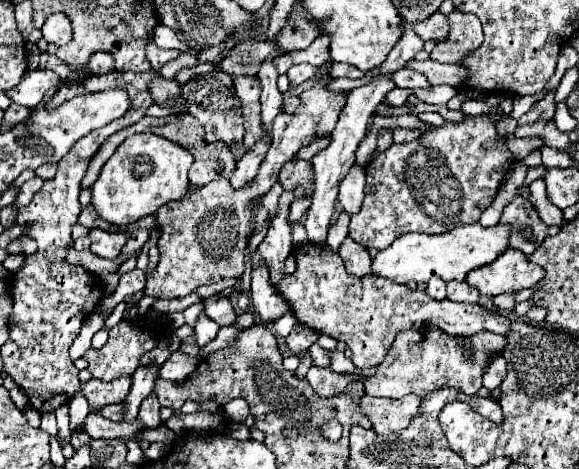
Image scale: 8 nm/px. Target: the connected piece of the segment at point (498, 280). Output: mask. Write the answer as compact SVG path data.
M508 249L494 263L468 273L466 283L484 295L500 295L538 285L544 279L544 269L528 261L522 251Z

